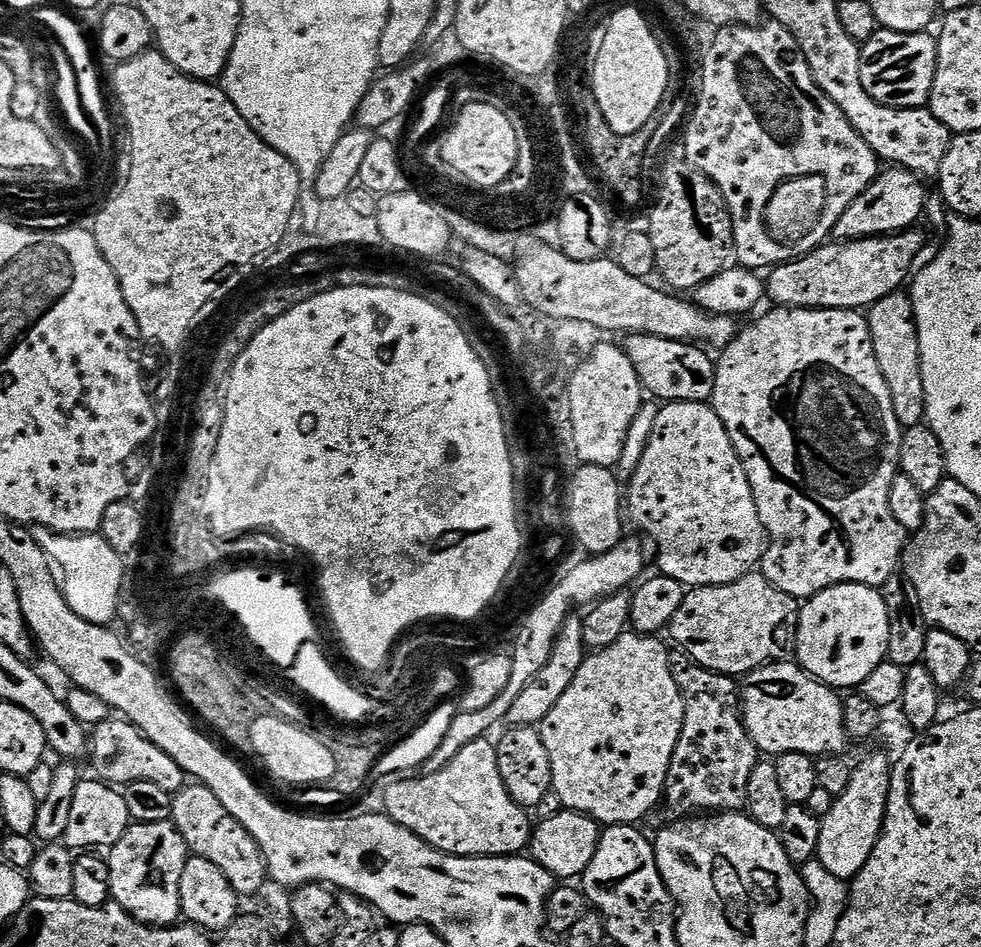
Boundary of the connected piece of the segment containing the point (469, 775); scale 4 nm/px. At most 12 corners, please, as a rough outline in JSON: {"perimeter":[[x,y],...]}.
{"perimeter":[[491,739],[396,778],[383,811],[448,856],[518,856],[533,821]]}

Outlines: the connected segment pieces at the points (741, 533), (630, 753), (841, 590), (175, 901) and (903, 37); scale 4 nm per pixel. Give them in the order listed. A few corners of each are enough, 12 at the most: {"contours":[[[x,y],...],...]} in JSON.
{"contours":[[[665,403],[626,484],[689,589],[761,563],[764,523],[711,403]],[[670,648],[585,655],[538,725],[561,809],[636,826],[684,721]],[[836,584],[803,601],[795,659],[856,690],[886,660],[883,595]],[[171,822],[107,853],[110,896],[138,922],[181,919],[190,853]],[[880,27],[860,49],[866,94],[925,107],[937,37]]]}

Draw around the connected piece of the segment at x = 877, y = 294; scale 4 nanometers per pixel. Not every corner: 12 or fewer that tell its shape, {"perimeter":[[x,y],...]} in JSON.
{"perimeter":[[918,229],[771,269],[779,307],[866,310],[905,285]]}

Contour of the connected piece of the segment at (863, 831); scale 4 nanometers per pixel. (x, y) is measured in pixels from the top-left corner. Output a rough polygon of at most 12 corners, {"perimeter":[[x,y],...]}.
{"perimeter":[[872,752],[820,822],[820,864],[851,882],[884,829],[893,761]]}

